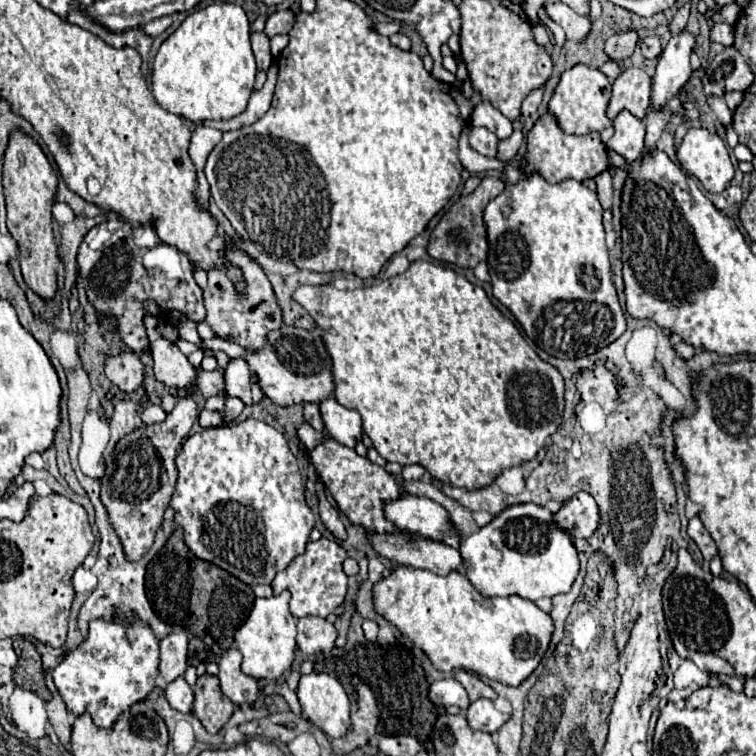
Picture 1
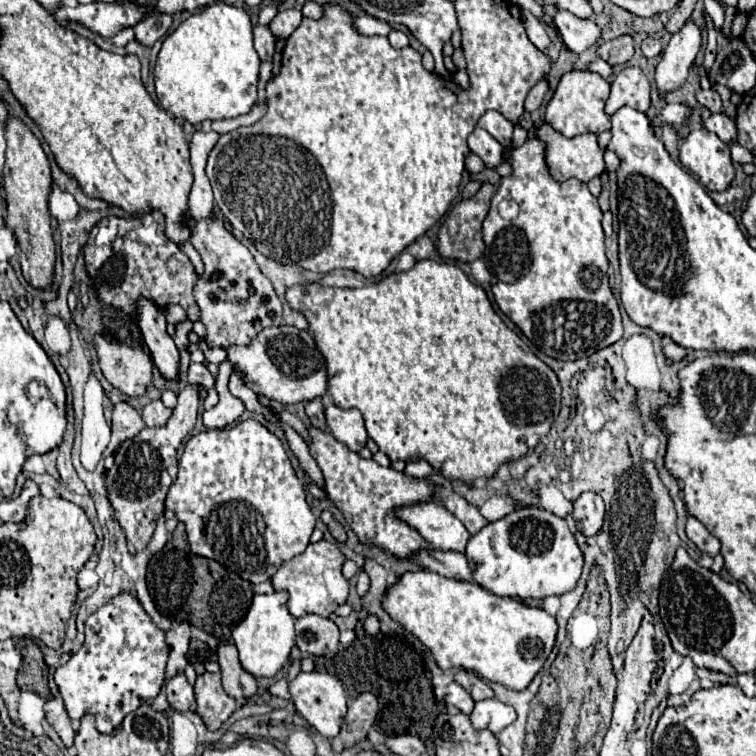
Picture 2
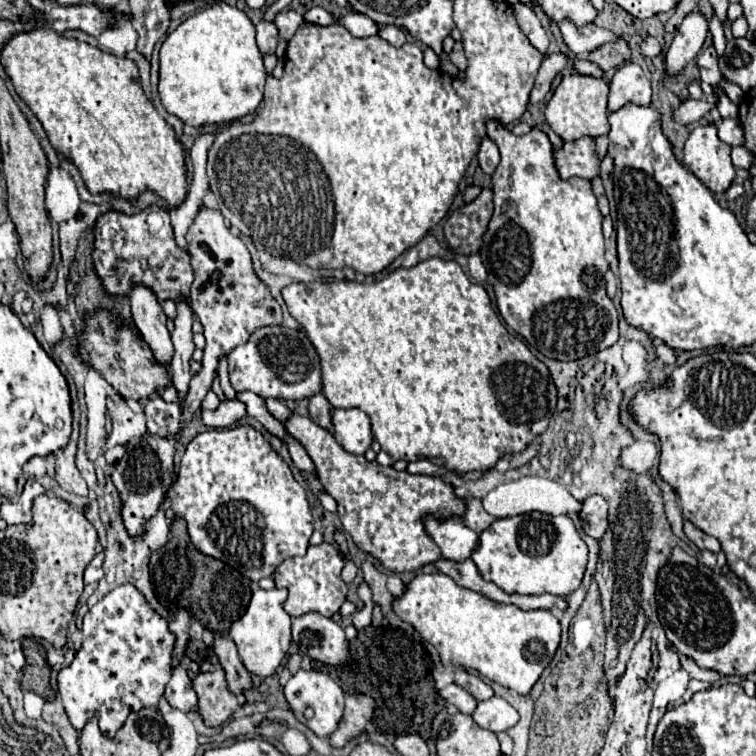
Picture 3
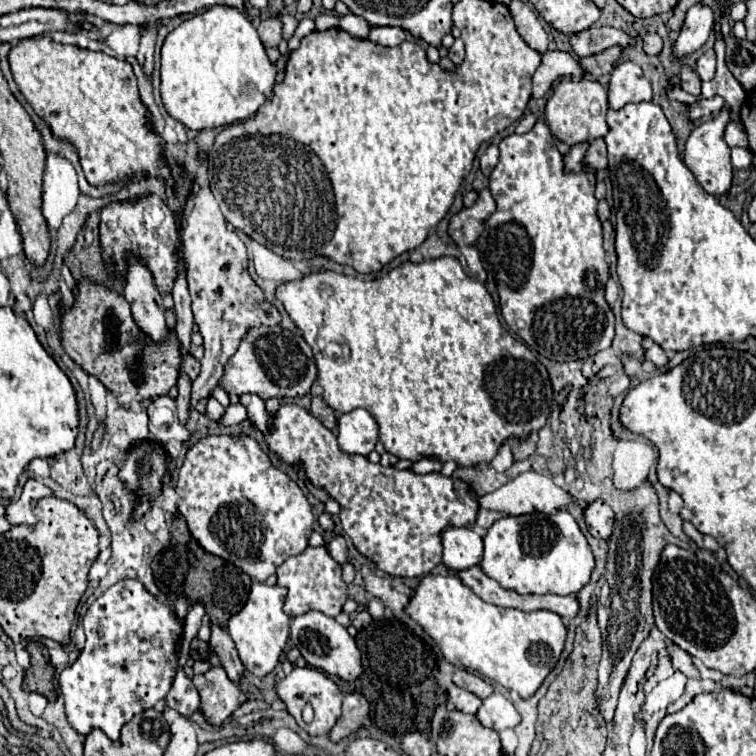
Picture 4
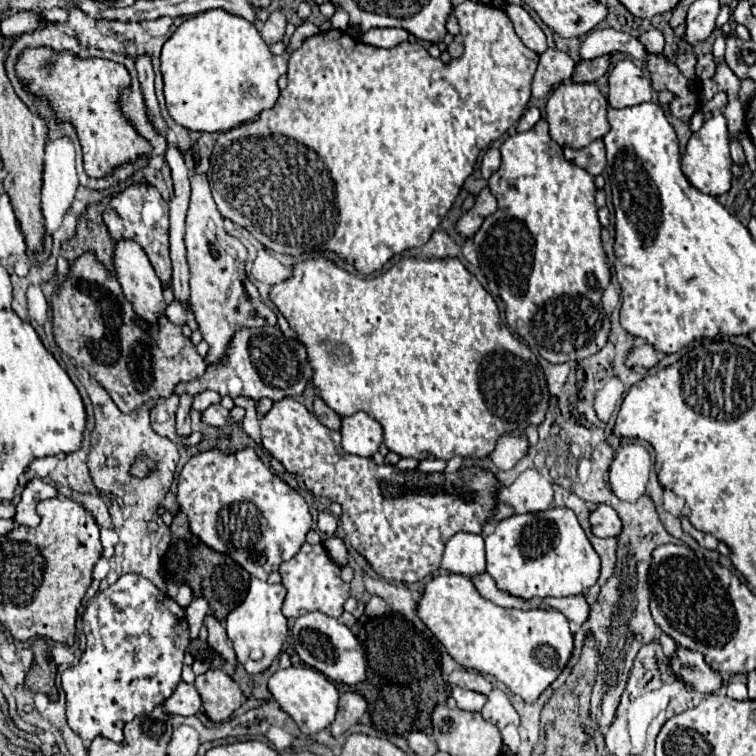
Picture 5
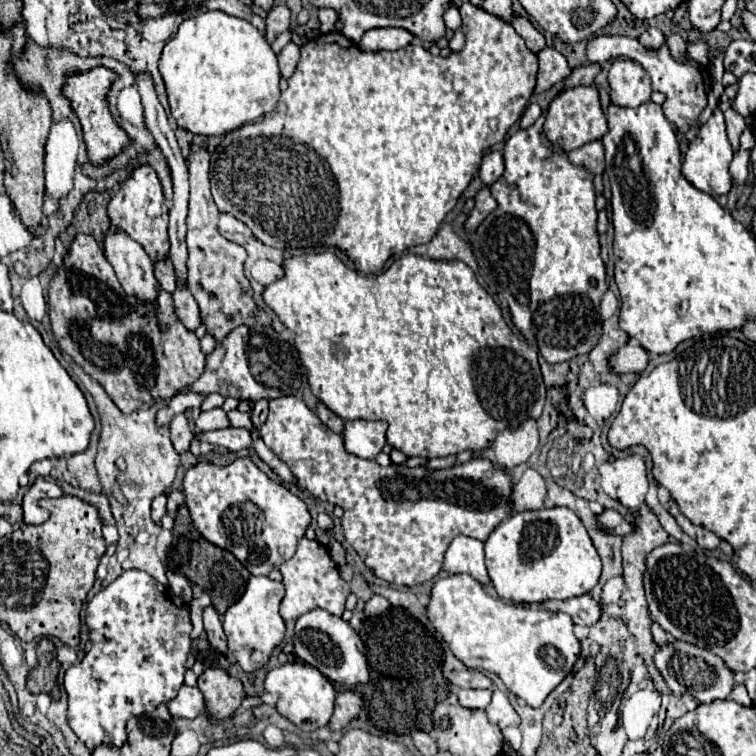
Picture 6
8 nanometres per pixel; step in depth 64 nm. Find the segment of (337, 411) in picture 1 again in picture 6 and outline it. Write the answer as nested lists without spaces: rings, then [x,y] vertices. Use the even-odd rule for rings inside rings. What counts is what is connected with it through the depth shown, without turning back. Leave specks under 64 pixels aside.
[[[348,420],[344,422],[344,448],[360,458],[374,460],[376,454],[384,448],[386,444],[386,428],[388,424],[380,422],[370,422],[370,420]]]

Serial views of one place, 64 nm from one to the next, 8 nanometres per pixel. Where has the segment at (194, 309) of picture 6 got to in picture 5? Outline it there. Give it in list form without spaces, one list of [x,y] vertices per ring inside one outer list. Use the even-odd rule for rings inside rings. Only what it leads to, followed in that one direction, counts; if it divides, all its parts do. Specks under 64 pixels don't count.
[[[174,300],[172,304],[168,304],[166,310],[164,310],[164,314],[166,314],[166,318],[170,322],[174,322],[178,326],[180,324],[188,324],[192,330],[196,330],[196,320],[192,316],[192,310],[190,308],[180,308],[180,302],[178,300]]]

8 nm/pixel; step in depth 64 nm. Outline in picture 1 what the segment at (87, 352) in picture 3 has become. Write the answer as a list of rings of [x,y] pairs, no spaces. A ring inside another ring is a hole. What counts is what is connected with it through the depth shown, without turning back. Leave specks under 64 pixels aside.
[[[122,352],[118,356],[110,356],[106,360],[106,376],[114,382],[120,390],[132,392],[142,386],[144,380],[144,364],[134,352]]]

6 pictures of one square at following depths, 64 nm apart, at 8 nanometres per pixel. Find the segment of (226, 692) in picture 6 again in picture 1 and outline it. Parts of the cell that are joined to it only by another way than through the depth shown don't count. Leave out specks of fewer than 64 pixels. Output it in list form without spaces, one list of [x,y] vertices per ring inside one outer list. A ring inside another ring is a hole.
[[[210,674],[198,676],[198,682],[194,686],[192,714],[202,722],[202,726],[210,734],[216,734],[222,730],[222,726],[232,716],[234,708],[236,706],[222,694],[220,682],[216,676],[210,676]]]

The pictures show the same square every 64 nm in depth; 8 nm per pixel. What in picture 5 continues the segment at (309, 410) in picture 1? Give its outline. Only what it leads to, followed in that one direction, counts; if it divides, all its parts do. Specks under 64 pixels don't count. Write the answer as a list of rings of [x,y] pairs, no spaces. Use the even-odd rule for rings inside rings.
[[[314,398],[314,414],[316,414],[316,418],[326,426],[326,428],[330,428],[330,430],[338,430],[340,428],[340,416],[332,410],[332,408],[328,408],[326,404],[324,404],[324,400],[322,398]]]

